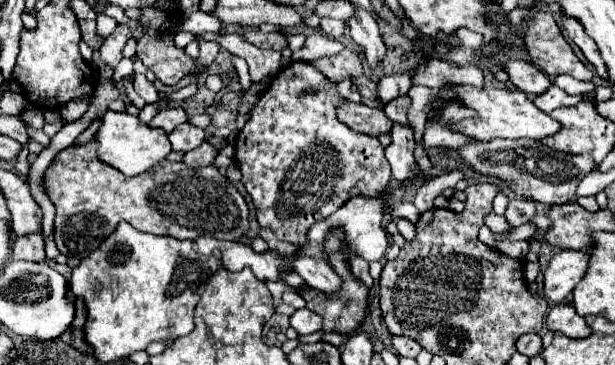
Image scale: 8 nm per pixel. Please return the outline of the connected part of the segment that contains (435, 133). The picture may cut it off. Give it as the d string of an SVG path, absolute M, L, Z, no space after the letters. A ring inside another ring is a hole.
M426 121L426 131L424 131L424 145L428 147L450 147L450 149L460 149L470 143L474 143L474 137L462 135L462 133L452 133L452 129L438 127L436 123Z

